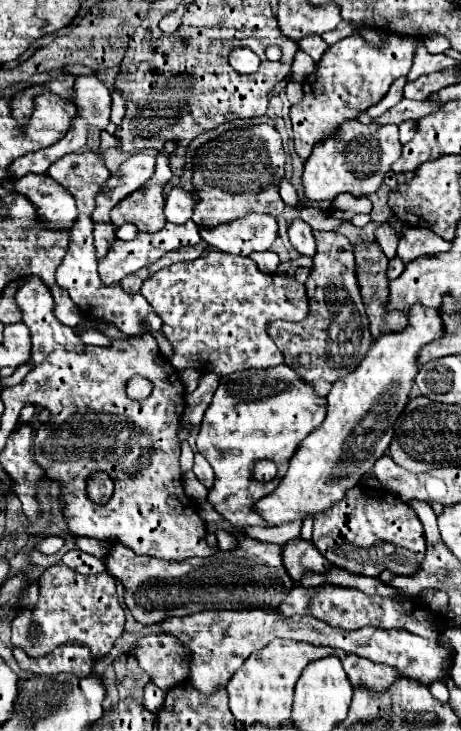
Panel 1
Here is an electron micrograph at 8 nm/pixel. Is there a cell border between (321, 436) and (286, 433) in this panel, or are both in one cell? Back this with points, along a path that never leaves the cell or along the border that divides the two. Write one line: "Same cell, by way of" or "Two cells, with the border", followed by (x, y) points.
Two cells, with the border (276, 487), (278, 487), (279, 482), (286, 475), (290, 459), (296, 454), (300, 443), (326, 419), (326, 398)

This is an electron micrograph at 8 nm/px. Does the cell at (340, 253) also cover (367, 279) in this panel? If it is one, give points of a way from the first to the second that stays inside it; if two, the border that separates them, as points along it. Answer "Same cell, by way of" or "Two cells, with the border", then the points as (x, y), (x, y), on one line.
Two cells, with the border (353, 246), (357, 282), (360, 288), (360, 295), (362, 296), (362, 301), (364, 302), (366, 315), (369, 319), (369, 330), (372, 334), (373, 339)

